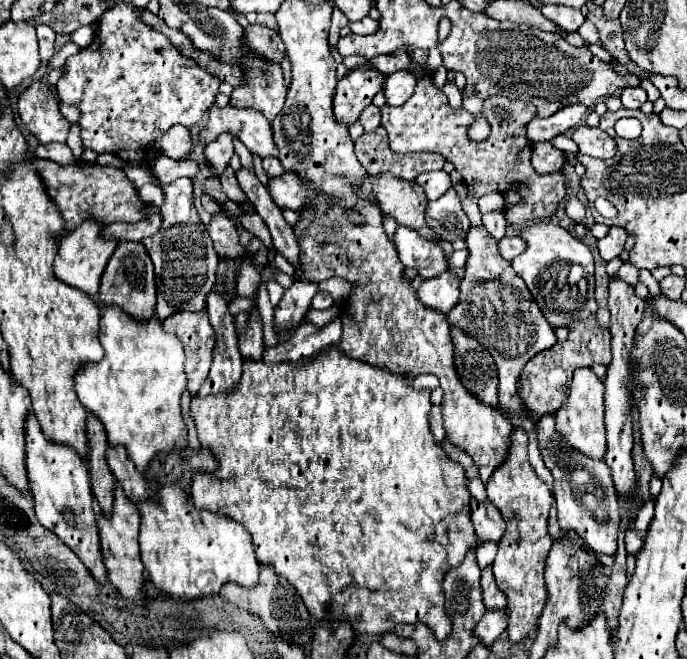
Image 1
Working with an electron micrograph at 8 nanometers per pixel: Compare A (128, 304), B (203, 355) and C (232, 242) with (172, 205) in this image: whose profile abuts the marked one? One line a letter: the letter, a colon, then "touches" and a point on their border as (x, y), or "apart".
A: touches (154, 276)
B: touches (183, 310)
C: touches (212, 242)

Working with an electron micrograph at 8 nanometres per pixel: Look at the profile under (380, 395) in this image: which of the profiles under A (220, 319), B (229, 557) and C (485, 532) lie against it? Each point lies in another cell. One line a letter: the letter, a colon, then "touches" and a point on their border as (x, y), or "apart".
A: touches (225, 391)
B: touches (230, 518)
C: touches (472, 522)

